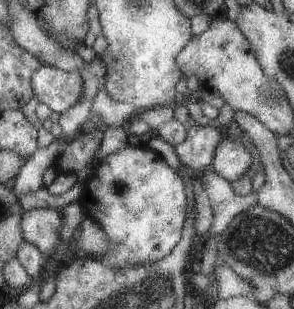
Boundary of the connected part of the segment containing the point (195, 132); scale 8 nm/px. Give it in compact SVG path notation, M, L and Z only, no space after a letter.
M192 125L187 129L186 138L174 148L182 166L199 179L204 171L210 170L214 151L223 138L223 128Z

